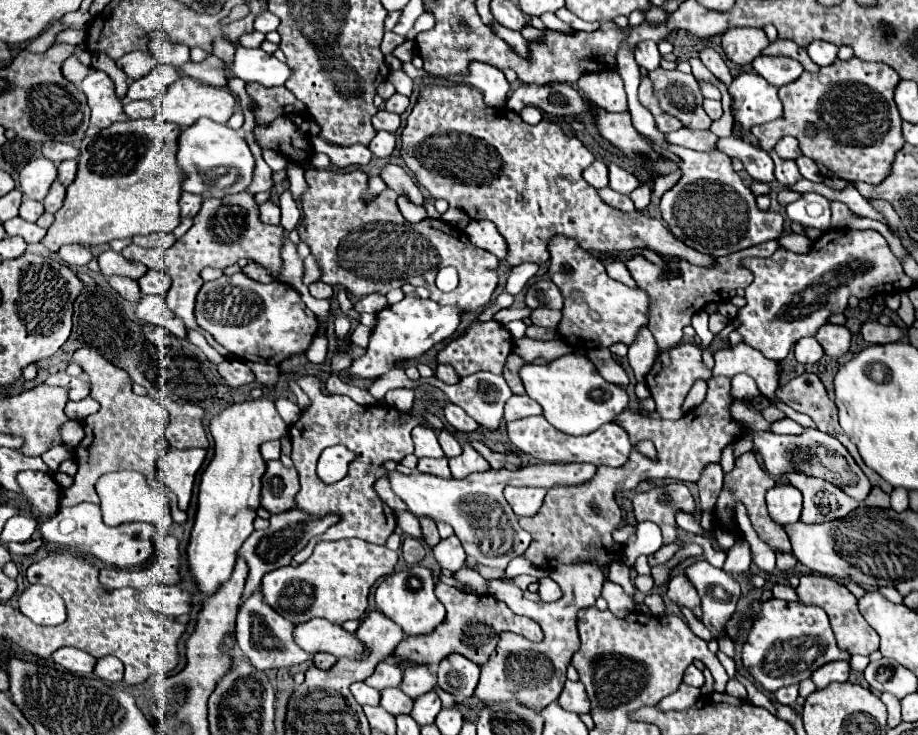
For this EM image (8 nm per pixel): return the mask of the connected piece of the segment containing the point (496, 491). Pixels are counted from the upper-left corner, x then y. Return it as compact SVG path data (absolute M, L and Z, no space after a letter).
M539 463L529 465L517 471L499 469L499 471L483 471L471 473L465 479L443 479L427 473L413 471L411 475L401 475L397 471L389 473L389 481L393 491L407 503L409 511L415 517L431 517L433 521L449 523L455 529L455 535L461 539L467 557L479 561L487 567L505 569L511 559L523 555L527 545L531 543L531 535L523 531L517 523L517 517L489 517L491 513L505 513L503 489L507 485L513 487L543 487L551 489L555 485L581 485L595 475L597 467L591 463Z

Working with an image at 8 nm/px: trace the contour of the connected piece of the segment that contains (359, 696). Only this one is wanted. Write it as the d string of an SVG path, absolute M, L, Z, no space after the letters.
M357 681L351 685L351 693L359 705L379 705L379 691L371 689L367 683Z

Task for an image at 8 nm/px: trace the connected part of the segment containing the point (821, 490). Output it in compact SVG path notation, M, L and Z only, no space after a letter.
M787 473L787 479L803 493L803 523L825 523L841 519L859 507L855 499L847 497L843 491L839 491L837 485L831 485L831 481L815 479L803 473Z

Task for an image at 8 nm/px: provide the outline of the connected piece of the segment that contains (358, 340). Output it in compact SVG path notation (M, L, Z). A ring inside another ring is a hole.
M357 325L357 329L351 333L351 341L355 341L355 345L367 349L369 335L371 335L371 329L369 329L369 327L365 327L365 325Z

